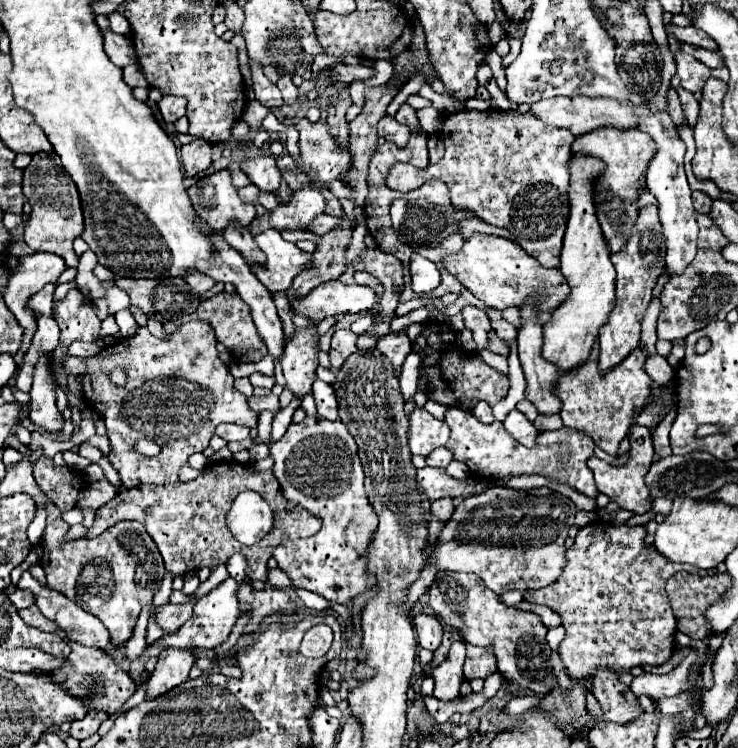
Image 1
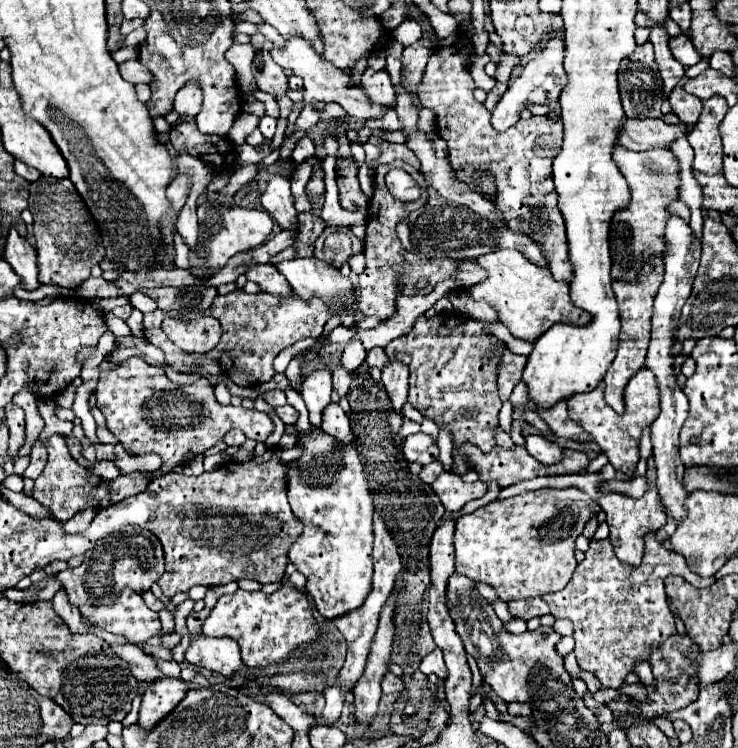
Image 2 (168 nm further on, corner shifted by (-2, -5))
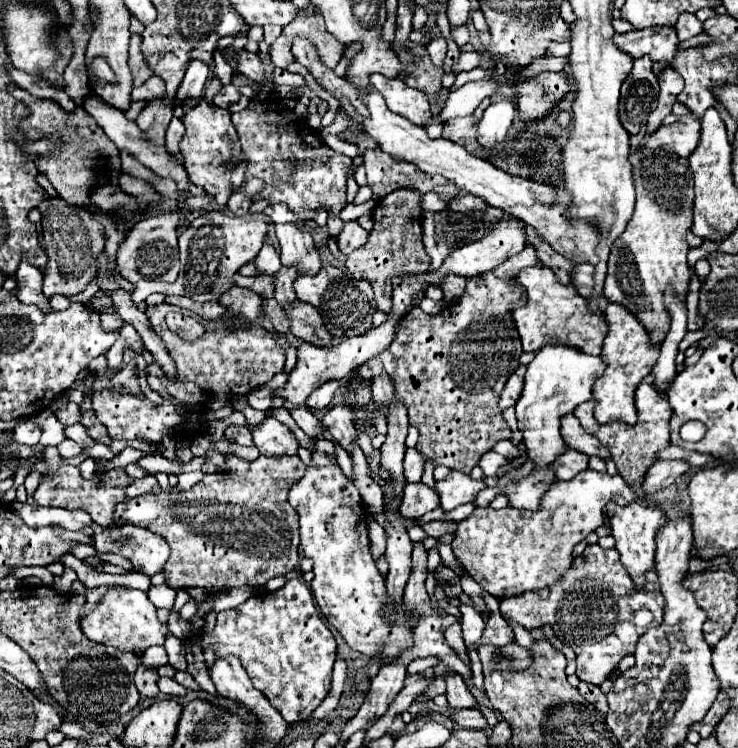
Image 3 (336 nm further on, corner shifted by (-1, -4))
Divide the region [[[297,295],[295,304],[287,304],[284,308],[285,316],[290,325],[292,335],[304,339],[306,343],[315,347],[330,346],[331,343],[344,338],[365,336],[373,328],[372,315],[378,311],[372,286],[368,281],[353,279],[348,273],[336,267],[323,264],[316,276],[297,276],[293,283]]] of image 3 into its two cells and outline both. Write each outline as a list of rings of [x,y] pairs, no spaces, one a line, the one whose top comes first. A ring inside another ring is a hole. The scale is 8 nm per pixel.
[[[323,264],[316,276],[297,276],[293,283],[297,300],[309,303],[323,317],[325,327],[336,341],[365,336],[373,328],[372,315],[378,311],[372,286],[368,281],[353,279],[336,267]]]
[[[297,300],[295,304],[287,304],[284,313],[292,335],[298,339],[304,339],[315,347],[326,347],[334,343],[334,336],[325,327],[323,317],[309,303]]]

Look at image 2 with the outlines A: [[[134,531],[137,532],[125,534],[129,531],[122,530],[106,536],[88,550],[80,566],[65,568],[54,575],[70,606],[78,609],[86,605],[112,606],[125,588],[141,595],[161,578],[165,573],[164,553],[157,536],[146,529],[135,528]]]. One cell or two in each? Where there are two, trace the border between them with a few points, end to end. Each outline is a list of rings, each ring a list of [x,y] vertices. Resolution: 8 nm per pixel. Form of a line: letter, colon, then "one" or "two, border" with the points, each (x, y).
A: one

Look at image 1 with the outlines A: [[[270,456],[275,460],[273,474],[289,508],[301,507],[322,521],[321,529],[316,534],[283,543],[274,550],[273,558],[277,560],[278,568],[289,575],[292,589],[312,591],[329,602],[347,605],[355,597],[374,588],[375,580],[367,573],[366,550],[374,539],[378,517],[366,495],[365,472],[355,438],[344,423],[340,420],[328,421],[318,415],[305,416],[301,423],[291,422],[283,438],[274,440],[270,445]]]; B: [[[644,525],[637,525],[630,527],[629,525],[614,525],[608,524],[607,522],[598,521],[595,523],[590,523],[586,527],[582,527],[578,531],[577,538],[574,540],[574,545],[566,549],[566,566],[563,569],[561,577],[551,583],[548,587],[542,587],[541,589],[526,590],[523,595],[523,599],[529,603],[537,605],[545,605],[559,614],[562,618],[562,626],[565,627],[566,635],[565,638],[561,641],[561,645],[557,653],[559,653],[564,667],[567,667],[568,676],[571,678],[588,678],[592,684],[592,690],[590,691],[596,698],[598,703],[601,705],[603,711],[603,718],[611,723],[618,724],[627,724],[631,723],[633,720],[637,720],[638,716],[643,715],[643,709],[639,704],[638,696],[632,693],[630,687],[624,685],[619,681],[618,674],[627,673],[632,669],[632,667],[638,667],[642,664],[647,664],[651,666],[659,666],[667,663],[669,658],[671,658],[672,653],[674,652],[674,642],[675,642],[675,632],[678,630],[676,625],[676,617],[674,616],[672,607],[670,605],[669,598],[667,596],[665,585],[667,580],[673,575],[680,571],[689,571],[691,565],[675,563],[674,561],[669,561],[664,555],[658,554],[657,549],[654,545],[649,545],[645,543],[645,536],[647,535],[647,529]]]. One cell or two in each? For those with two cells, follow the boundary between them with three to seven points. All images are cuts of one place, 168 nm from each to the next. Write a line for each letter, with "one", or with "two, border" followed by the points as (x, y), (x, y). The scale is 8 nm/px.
A: one
B: two, border (617, 674), (610, 668), (602, 667), (588, 678)

